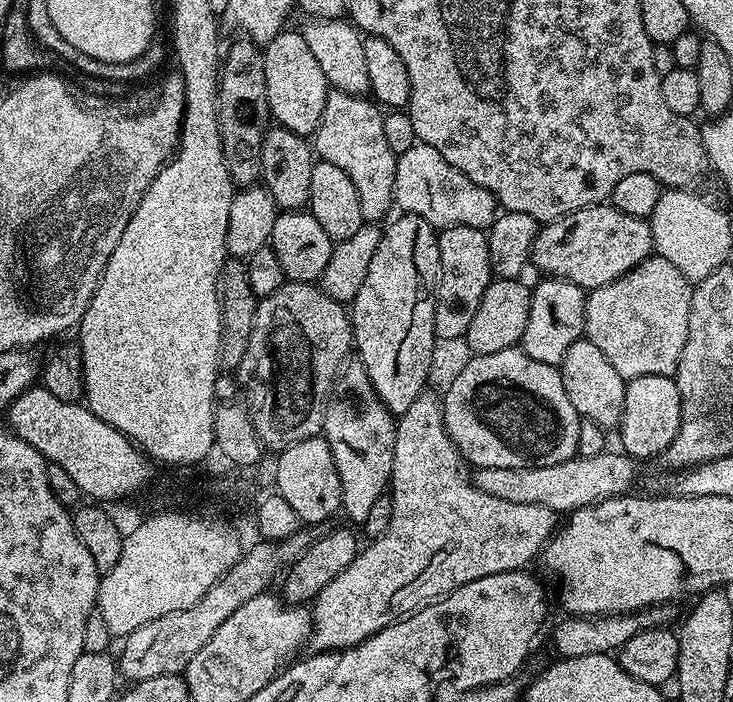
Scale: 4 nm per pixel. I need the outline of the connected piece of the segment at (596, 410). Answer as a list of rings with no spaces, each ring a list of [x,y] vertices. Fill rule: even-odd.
[[[581,338],[566,350],[562,362],[558,366],[562,386],[566,386],[566,398],[574,405],[574,410],[581,418],[592,420],[599,428],[605,430],[615,429],[622,418],[622,406],[624,405],[625,379],[610,366],[606,354],[594,346],[587,338]]]

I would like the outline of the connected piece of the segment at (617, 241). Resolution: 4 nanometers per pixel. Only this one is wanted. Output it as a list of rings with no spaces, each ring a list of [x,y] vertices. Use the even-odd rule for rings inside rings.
[[[605,202],[547,221],[534,238],[530,264],[544,272],[540,274],[545,277],[569,280],[579,288],[591,290],[622,278],[653,252],[649,221],[642,216],[622,214],[622,210]]]

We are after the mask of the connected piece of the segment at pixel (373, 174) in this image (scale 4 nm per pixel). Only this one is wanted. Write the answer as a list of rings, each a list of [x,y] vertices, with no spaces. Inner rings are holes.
[[[332,90],[328,93],[326,110],[322,110],[320,125],[314,133],[315,155],[339,166],[350,177],[350,182],[354,182],[354,190],[358,190],[358,202],[362,206],[362,218],[366,222],[380,222],[394,208],[392,195],[397,153],[392,152],[386,142],[386,133],[382,130],[384,117],[385,113],[367,95],[351,96]]]

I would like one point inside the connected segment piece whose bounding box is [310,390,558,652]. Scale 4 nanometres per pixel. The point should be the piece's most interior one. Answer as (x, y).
(443, 532)

